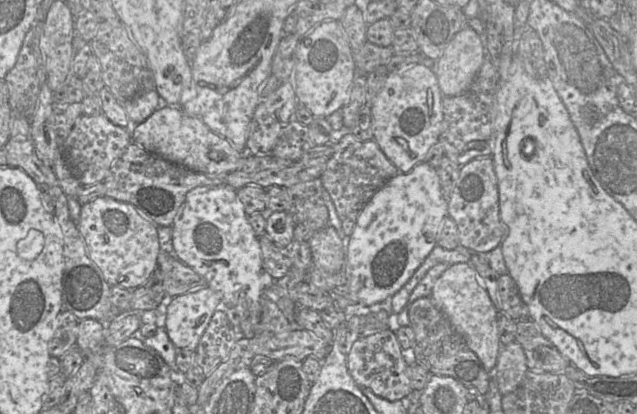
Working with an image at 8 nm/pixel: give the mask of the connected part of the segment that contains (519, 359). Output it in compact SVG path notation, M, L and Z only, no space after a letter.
M514 341L502 346L496 366L490 374L496 379L498 389L504 396L520 385L528 370L523 348Z

